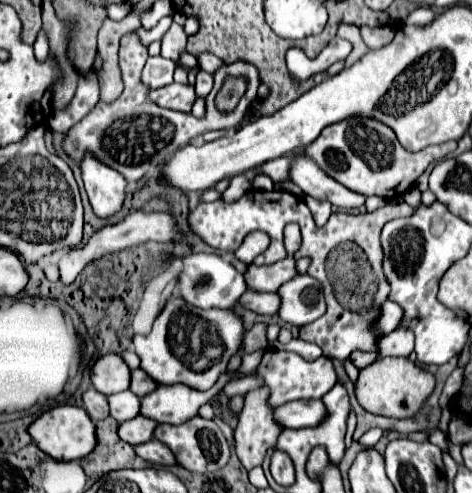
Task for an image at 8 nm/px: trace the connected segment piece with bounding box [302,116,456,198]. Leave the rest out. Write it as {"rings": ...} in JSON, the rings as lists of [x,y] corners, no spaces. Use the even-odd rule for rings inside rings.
{"rings":[[[352,116],[352,120],[340,120],[338,124],[328,126],[314,144],[308,144],[302,154],[310,156],[330,178],[338,180],[348,190],[354,190],[364,196],[394,198],[402,196],[408,188],[416,184],[422,172],[430,162],[446,158],[456,150],[456,142],[446,142],[442,146],[428,146],[420,152],[408,152],[398,144],[394,130],[386,128],[380,120],[370,120],[364,116]]]}

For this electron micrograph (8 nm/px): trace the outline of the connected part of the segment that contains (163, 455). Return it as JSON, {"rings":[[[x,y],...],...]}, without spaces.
{"rings":[[[150,440],[146,444],[138,444],[136,446],[136,454],[140,458],[144,458],[150,464],[158,464],[158,466],[176,466],[178,462],[174,460],[174,454],[170,452],[170,448],[166,448],[166,444],[158,442],[158,440]]]}

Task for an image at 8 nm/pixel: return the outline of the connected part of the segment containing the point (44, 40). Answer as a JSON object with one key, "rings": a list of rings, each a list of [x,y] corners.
{"rings":[[[46,32],[38,34],[38,40],[34,44],[34,52],[36,52],[38,60],[44,60],[48,56],[48,36],[46,36]]]}

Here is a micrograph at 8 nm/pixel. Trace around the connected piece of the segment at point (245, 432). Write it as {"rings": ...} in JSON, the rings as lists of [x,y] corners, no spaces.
{"rings":[[[258,388],[246,394],[240,412],[240,424],[234,430],[236,454],[246,470],[260,466],[266,450],[274,448],[280,432],[284,430],[274,420],[274,408],[268,404],[268,388]]]}

